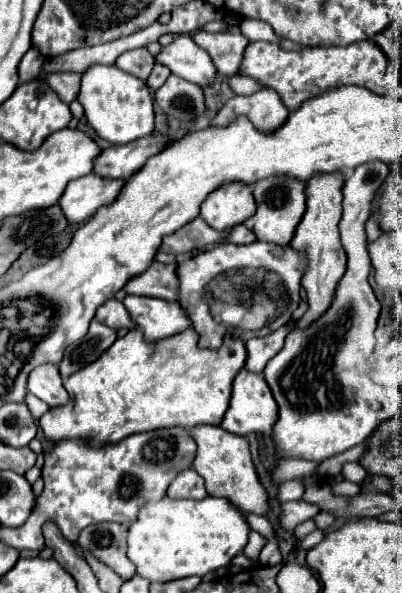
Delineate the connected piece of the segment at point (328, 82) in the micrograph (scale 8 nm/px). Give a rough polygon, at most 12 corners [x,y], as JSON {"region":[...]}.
{"region":[[370,39],[284,51],[252,41],[238,73],[292,113],[320,91],[378,93],[386,55]]}

